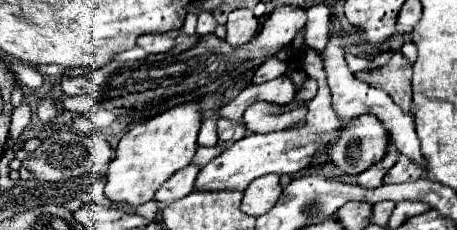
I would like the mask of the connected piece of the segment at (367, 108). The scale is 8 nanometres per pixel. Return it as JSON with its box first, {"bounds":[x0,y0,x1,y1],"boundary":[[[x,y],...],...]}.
{"bounds":[322,37,426,167],"boundary":[[[330,37],[328,39],[328,45],[326,49],[322,51],[322,61],[324,61],[324,69],[326,69],[326,75],[328,75],[328,85],[332,89],[332,107],[336,109],[336,113],[340,113],[340,117],[344,117],[344,121],[352,121],[364,113],[372,113],[376,115],[382,123],[384,123],[384,129],[388,131],[390,135],[390,141],[396,145],[398,153],[406,155],[412,163],[420,165],[420,167],[426,167],[426,161],[424,161],[424,155],[420,151],[420,139],[416,135],[416,129],[414,129],[414,115],[412,113],[406,113],[402,111],[394,101],[392,97],[382,91],[382,89],[376,89],[376,87],[370,87],[368,83],[356,79],[346,61],[344,61],[344,37]]]}

